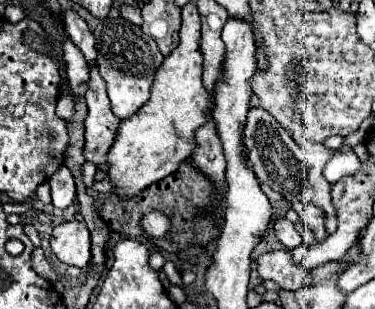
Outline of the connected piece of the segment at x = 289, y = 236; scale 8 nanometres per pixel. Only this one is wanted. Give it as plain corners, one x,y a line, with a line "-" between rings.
278,218
278,220
274,222
274,230
276,230
276,238
278,238
286,248
290,248
290,250
298,248
298,246
304,242
302,236
300,236
300,232
296,230
296,226
294,226
288,218

